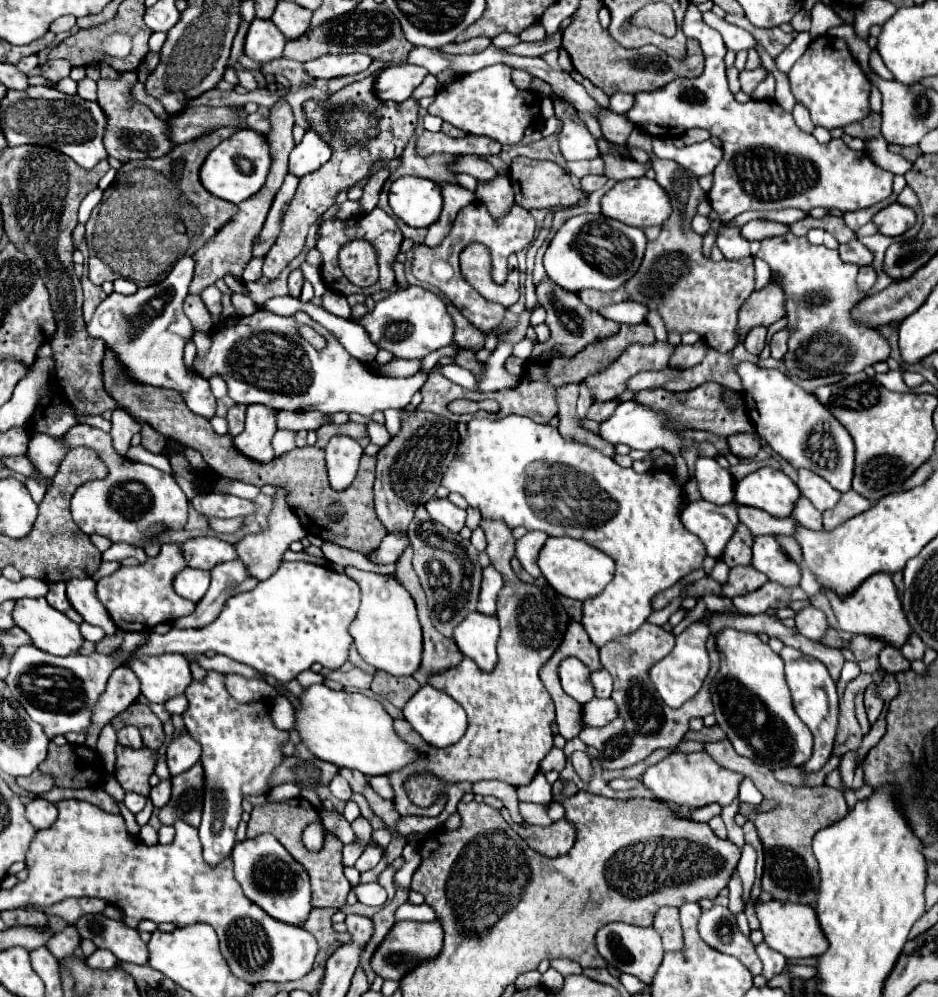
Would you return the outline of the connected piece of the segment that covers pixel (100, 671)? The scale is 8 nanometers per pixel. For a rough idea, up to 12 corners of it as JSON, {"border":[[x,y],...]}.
{"border":[[16,650],[6,678],[48,738],[88,734],[120,666]]}

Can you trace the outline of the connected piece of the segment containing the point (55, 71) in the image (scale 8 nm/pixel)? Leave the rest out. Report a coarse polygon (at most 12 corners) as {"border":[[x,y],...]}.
{"border":[[48,60],[42,76],[50,82],[70,74],[68,60]]}

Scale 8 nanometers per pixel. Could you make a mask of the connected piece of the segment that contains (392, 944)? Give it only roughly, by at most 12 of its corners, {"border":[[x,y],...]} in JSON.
{"border":[[396,922],[370,958],[400,980],[442,950],[438,922]]}

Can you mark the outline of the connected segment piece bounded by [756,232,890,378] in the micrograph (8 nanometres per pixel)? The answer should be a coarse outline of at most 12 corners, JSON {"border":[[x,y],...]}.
{"border":[[792,232],[756,254],[780,274],[798,378],[856,374],[890,346],[850,310],[856,264]]}

